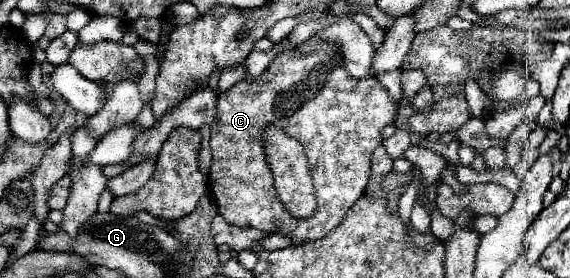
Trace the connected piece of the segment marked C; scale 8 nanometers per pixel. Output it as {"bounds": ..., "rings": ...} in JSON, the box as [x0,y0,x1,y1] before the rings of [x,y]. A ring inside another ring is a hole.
{"bounds":[209,42,399,246],"rings":[[[319,42],[313,52],[301,54],[297,50],[285,50],[277,54],[265,72],[257,80],[241,80],[227,92],[217,96],[217,122],[211,128],[211,150],[213,162],[209,170],[209,190],[217,202],[223,218],[239,228],[257,228],[265,234],[281,234],[291,238],[293,246],[303,242],[319,240],[339,226],[345,212],[361,198],[365,182],[369,180],[369,166],[375,148],[381,146],[381,130],[395,122],[399,114],[399,104],[389,96],[389,92],[379,84],[377,78],[349,78],[343,66],[341,48],[333,42]],[[265,124],[275,124],[291,138],[299,140],[309,158],[311,178],[317,198],[317,214],[307,222],[293,218],[277,200],[271,170],[265,160],[261,160],[261,128]]]}

